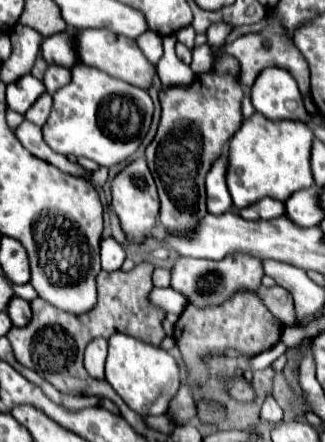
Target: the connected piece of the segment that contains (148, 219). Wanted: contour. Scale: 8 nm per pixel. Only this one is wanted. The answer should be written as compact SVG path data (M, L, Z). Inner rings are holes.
M138 158L138 160L130 162L112 180L112 210L118 214L120 224L122 224L124 232L128 234L130 242L140 242L144 236L150 234L150 230L158 222L158 208L160 208L160 202L158 202L158 194L156 194L152 172L150 172L146 160Z

